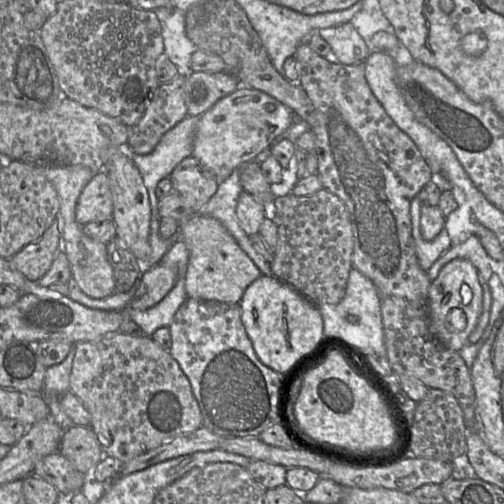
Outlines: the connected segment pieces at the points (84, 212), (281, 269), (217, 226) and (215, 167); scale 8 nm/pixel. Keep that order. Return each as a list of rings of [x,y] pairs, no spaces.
[[[104,170],[95,174],[82,190],[75,217],[81,225],[113,218],[112,194],[108,175]]]
[[[322,188],[308,196],[290,193],[273,198],[269,209],[269,217],[278,230],[278,242],[270,263],[272,275],[317,306],[340,303],[353,267],[354,250],[350,215],[343,201]]]
[[[192,215],[181,222],[180,239],[184,241],[189,251],[185,277],[188,298],[239,303],[246,288],[262,275],[224,225],[211,216]]]
[[[239,86],[199,117],[192,156],[210,170],[218,181],[224,181],[234,170],[253,161],[263,150],[270,148],[275,139],[291,127],[293,121],[294,114],[280,101],[260,90]]]

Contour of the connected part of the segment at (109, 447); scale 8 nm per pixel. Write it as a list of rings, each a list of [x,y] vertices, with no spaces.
[[[122,332],[113,333],[95,341],[79,342],[74,345],[75,355],[70,374],[70,389],[91,415],[90,428],[94,431],[99,444],[103,449],[104,456],[116,458],[120,463],[125,463],[130,459],[141,455],[147,451],[159,447],[161,444],[171,439],[191,433],[202,426],[202,416],[196,398],[193,395],[190,382],[178,362],[171,356],[170,352],[163,349],[151,337],[131,336]]]

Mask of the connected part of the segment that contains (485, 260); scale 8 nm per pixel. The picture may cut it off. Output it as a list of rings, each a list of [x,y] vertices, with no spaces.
[[[472,235],[465,242],[450,247],[435,261],[427,271],[430,280],[435,280],[443,266],[456,258],[470,261],[485,282],[488,282],[495,273],[490,265],[491,257],[482,246],[478,236]]]

